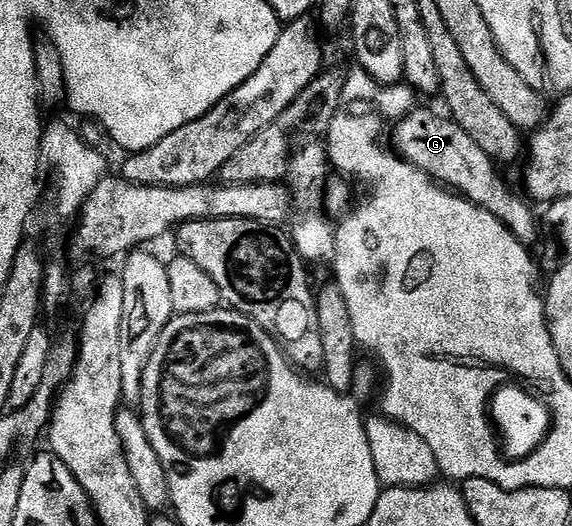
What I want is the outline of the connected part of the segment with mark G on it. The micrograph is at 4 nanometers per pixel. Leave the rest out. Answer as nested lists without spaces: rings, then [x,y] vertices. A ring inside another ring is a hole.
[[[416,109],[398,120],[394,127],[394,150],[403,162],[421,169],[444,188],[456,187],[461,194],[467,195],[469,202],[476,203],[483,211],[488,211],[496,219],[496,224],[508,227],[516,244],[538,244],[541,238],[541,223],[537,218],[537,211],[535,215],[536,208],[522,194],[519,196],[517,192],[507,188],[506,181],[495,172],[495,160],[490,159],[485,149],[479,148],[473,142],[473,137],[469,137],[469,133],[461,129],[461,125],[454,123],[446,114],[438,115],[435,111]]]

